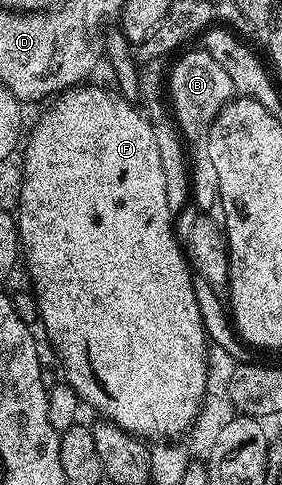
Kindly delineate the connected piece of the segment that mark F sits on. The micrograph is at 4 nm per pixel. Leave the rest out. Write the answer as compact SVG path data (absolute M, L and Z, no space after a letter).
M80 84L62 91L50 103L52 106L40 116L39 123L31 130L31 135L26 135L25 145L21 150L23 183L17 209L21 254L25 259L25 266L27 262L25 270L30 277L35 298L39 301L39 322L47 333L56 356L63 361L63 370L67 373L66 385L74 388L86 405L88 402L93 409L100 410L103 413L100 415L106 421L115 423L125 432L142 440L175 440L178 439L175 438L178 434L183 436L190 431L206 396L209 338L206 328L203 327L203 310L199 307L199 298L195 295L194 284L191 283L192 269L184 257L179 239L175 237L173 207L169 204L165 171L161 168L161 152L157 152L151 123L114 89L102 90L99 86L91 85Z

